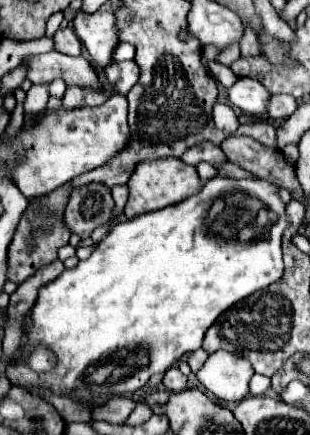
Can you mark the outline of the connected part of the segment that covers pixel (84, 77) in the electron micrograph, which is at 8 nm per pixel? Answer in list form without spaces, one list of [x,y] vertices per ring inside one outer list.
[[[52,50],[30,58],[28,80],[32,84],[50,84],[58,78],[64,80],[66,86],[74,84],[78,88],[104,88],[92,64],[82,56],[74,58]]]

